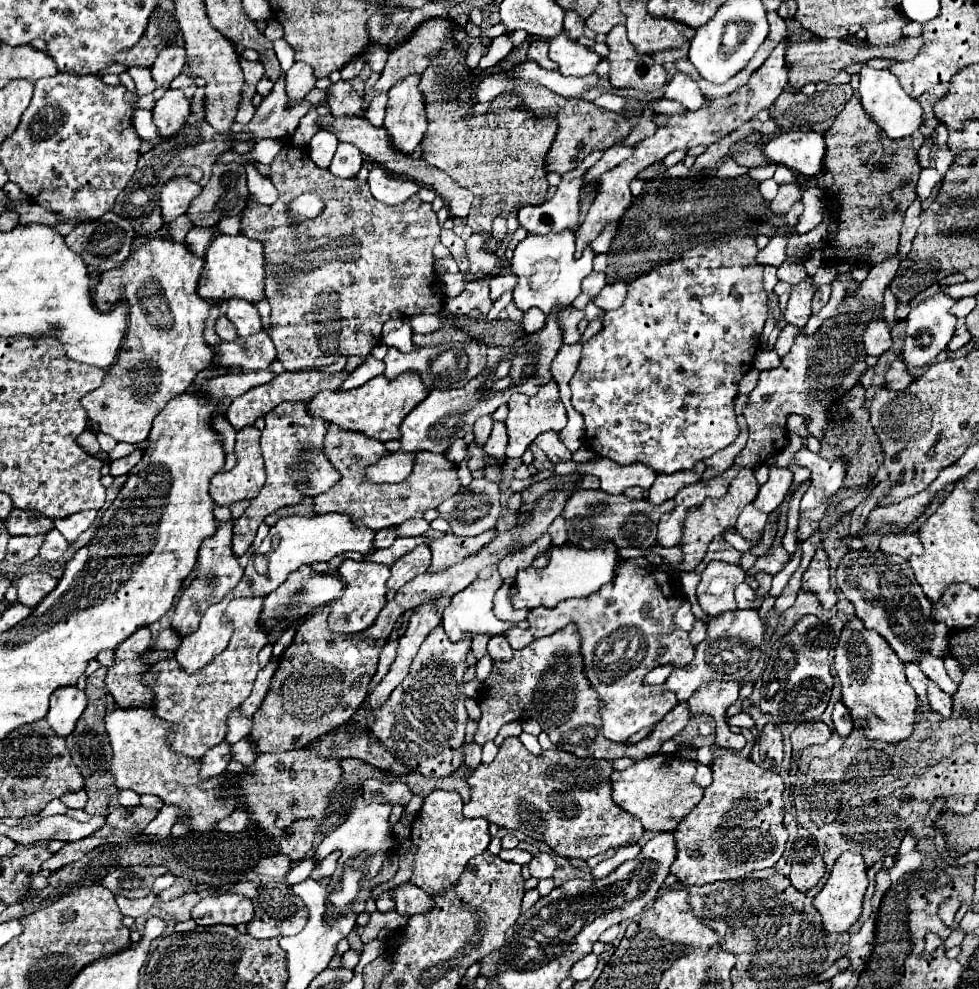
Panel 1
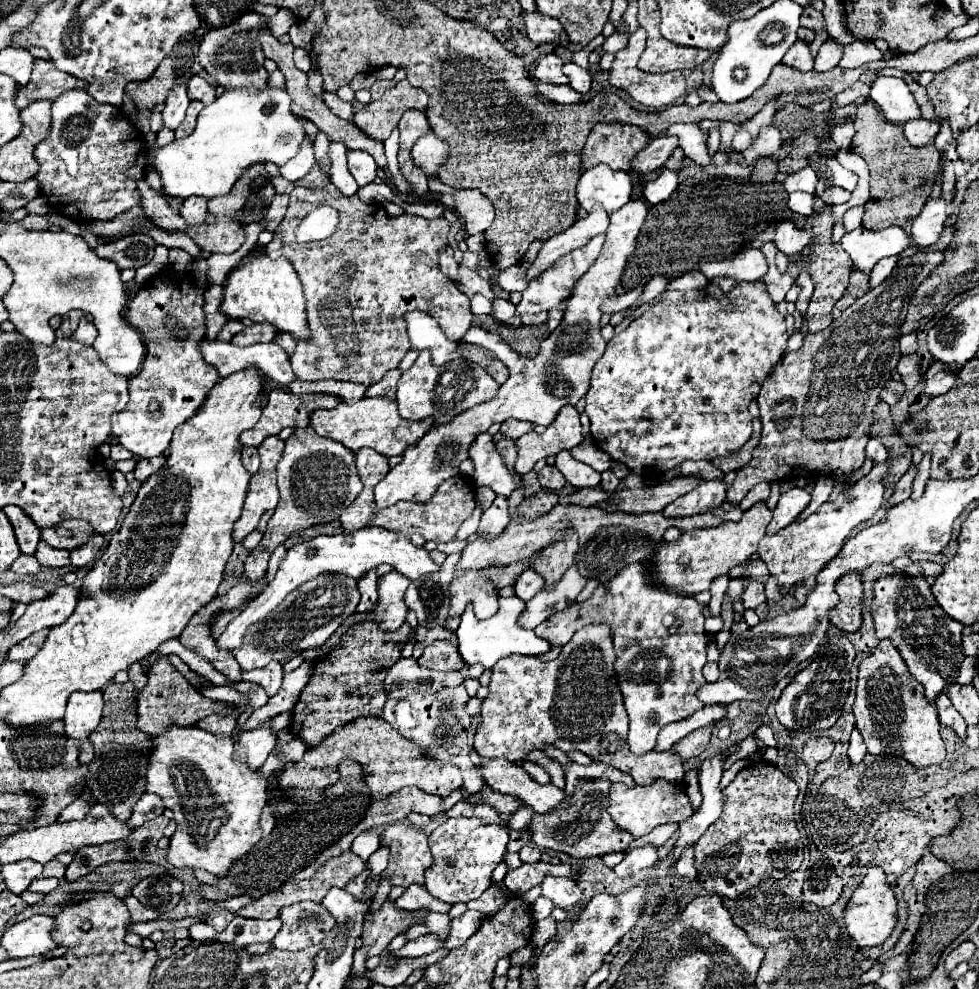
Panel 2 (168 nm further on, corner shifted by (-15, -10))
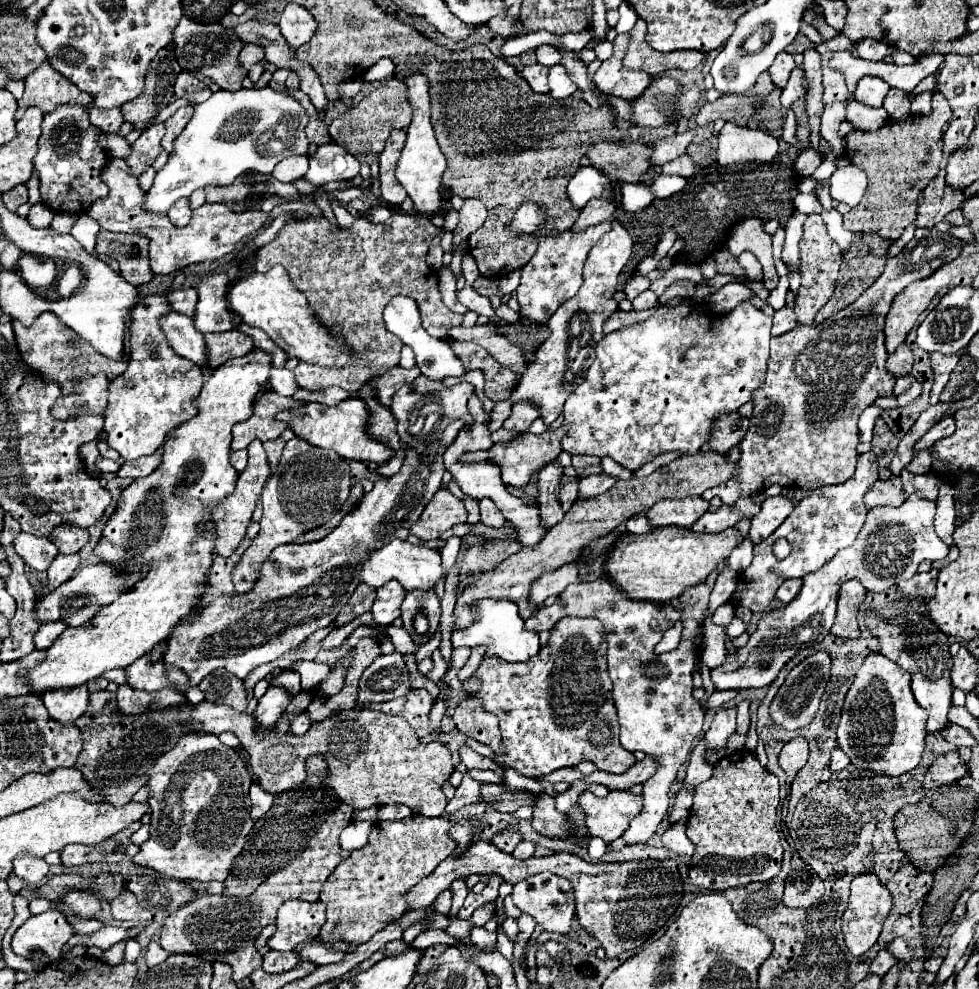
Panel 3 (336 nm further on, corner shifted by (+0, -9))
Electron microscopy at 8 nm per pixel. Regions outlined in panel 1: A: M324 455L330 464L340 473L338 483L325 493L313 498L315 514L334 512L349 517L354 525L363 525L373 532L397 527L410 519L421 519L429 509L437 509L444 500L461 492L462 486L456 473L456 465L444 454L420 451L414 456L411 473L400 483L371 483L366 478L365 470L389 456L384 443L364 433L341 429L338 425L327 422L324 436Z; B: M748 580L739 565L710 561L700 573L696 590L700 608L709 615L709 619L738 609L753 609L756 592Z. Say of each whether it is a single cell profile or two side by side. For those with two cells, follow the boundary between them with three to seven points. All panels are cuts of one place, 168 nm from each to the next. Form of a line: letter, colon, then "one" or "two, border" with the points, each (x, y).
A: one
B: two, border (747, 581), (742, 582), (734, 590), (734, 599), (738, 608)

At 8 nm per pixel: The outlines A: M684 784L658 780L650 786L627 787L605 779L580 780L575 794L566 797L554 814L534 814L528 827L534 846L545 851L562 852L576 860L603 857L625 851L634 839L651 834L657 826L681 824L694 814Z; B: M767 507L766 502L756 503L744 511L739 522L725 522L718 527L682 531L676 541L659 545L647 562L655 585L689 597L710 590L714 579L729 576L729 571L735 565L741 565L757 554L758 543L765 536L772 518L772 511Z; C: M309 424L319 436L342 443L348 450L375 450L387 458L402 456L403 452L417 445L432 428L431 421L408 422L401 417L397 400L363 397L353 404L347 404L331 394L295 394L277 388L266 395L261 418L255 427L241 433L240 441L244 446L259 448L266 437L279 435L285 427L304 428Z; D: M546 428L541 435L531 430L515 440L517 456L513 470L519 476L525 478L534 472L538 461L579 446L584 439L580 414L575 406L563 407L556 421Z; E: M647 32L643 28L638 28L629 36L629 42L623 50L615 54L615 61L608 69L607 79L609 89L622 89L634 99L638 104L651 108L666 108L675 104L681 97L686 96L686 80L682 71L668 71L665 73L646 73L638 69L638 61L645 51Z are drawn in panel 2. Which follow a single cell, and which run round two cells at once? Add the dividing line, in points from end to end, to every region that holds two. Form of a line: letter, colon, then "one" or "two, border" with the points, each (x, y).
A: two, border (612, 784), (607, 792), (606, 810), (610, 818), (626, 830), (633, 839)
B: one
C: two, border (341, 402), (330, 408), (315, 408), (309, 414), (310, 423)
D: one
E: one

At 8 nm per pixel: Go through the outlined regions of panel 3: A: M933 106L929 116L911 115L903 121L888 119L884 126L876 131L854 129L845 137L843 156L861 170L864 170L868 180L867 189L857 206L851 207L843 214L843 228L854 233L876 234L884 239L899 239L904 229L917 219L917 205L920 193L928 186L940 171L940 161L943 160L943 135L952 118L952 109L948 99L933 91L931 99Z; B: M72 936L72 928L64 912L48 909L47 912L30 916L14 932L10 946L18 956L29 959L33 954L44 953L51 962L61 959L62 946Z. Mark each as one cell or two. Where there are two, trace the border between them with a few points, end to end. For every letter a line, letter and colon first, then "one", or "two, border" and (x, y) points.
A: one
B: one

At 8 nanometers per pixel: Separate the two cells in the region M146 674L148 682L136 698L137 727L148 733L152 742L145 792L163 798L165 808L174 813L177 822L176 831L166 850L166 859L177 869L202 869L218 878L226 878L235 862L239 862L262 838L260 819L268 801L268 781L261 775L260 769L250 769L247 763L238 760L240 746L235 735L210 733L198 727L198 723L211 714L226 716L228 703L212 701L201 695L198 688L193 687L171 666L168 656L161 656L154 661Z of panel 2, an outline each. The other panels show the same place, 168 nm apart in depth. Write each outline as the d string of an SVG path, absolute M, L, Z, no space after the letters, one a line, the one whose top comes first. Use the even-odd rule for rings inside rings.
M161 656L154 661L152 667L146 671L148 682L143 691L138 692L137 700L137 727L151 737L165 734L170 727L195 727L202 719L211 714L226 716L228 703L212 701L205 698L193 687L187 679L169 663L168 656Z
M174 726L165 734L152 736L151 742L145 792L163 798L177 822L166 850L168 863L177 869L202 869L226 878L235 862L262 838L260 819L268 801L268 781L260 769L250 769L238 760L240 746L235 735Z

